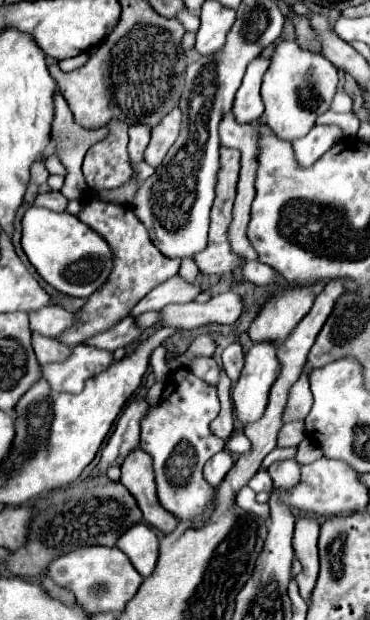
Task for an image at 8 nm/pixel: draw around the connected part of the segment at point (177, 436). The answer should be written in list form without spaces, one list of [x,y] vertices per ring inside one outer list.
[[[187,369],[171,373],[169,383],[175,387],[175,391],[173,387],[169,387],[163,395],[161,405],[149,409],[149,413],[141,421],[139,447],[153,457],[157,497],[161,507],[175,515],[179,521],[201,525],[213,511],[215,499],[215,489],[211,489],[211,485],[203,477],[203,465],[209,457],[223,451],[225,447],[225,441],[209,431],[209,423],[219,413],[217,389],[197,379]]]

